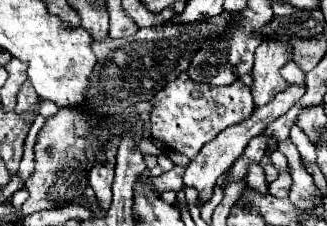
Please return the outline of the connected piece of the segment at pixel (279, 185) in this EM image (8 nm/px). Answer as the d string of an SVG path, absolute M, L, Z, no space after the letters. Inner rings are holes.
M276 152L272 154L272 160L274 160L274 164L276 164L278 178L276 178L272 184L268 184L268 192L270 192L272 196L276 196L276 198L288 198L292 180L290 180L290 172L288 172L286 160L284 160L282 154L276 154Z

